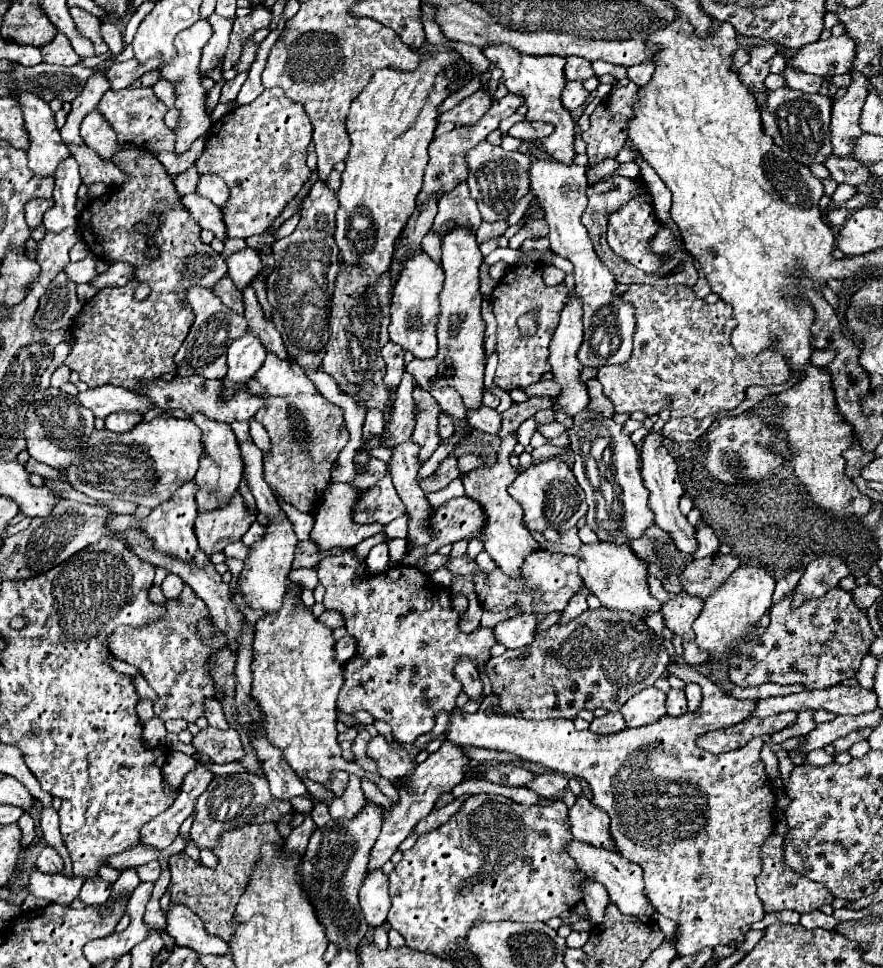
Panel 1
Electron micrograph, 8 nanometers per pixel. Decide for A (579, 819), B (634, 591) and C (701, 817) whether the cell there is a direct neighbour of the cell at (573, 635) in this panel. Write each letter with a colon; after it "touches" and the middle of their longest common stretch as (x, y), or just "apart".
A: apart
B: touches (624, 611)
C: touches (538, 719)

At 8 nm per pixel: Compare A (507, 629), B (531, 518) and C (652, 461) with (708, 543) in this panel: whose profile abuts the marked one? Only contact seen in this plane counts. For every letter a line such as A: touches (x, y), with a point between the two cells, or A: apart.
A: apart
B: apart
C: touches (696, 541)

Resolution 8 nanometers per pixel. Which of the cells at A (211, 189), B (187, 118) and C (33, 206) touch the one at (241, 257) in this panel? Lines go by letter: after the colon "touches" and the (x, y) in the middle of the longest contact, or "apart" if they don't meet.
A: apart
B: apart
C: apart

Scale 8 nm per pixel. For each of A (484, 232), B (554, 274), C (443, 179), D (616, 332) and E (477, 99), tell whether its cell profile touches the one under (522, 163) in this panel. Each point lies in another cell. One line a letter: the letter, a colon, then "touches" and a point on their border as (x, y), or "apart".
A: touches (494, 221)
B: apart
C: touches (465, 158)
D: touches (528, 174)
E: apart

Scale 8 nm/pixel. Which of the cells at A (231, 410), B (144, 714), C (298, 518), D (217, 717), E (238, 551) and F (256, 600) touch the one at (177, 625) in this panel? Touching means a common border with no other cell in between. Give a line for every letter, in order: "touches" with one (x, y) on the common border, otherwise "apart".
A: apart
B: touches (153, 709)
C: apart
D: touches (204, 699)
E: apart
F: apart

